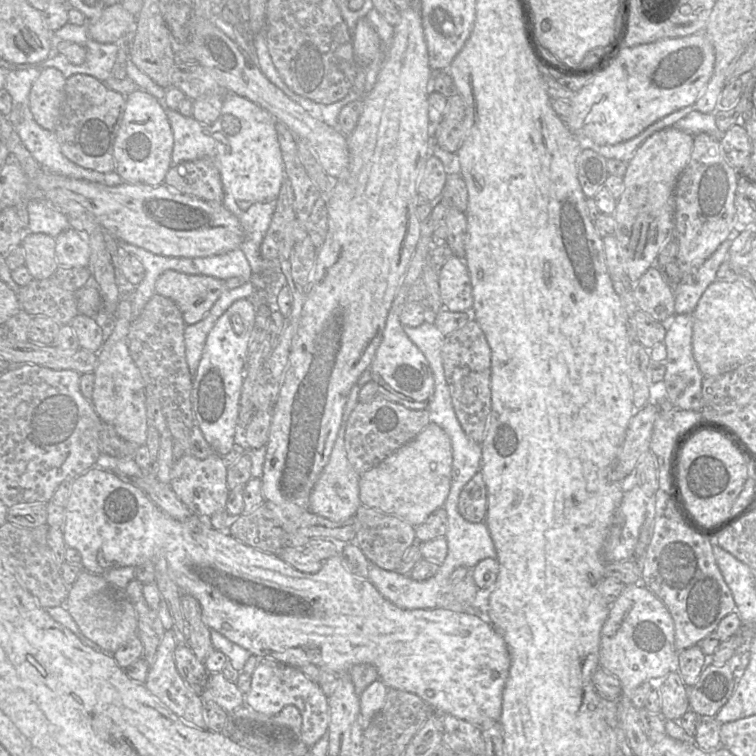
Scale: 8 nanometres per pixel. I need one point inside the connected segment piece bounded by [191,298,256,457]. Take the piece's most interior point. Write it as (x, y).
(216, 388)

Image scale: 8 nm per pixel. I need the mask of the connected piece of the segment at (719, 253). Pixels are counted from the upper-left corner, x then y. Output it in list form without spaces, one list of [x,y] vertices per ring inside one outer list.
[[[733,229],[728,238],[702,264],[697,272],[684,274],[674,290],[675,314],[693,314],[705,289],[717,278],[721,263],[728,258],[732,241],[740,232]]]

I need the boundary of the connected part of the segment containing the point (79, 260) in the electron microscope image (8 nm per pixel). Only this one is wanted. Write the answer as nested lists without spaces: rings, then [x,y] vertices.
[[[72,227],[62,231],[55,237],[55,256],[62,267],[88,267],[90,247],[78,231]]]

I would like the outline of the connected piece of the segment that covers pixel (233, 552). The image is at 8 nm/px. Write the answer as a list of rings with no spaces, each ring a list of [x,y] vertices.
[[[93,467],[72,481],[71,491],[64,508],[63,539],[68,548],[77,550],[81,555],[81,568],[91,574],[103,575],[107,571],[125,566],[135,567],[145,561],[152,561],[156,556],[164,556],[168,564],[168,574],[178,586],[181,594],[193,596],[201,606],[202,620],[211,630],[217,631],[231,642],[241,646],[252,655],[261,659],[272,659],[281,664],[301,668],[312,664],[336,675],[349,673],[358,664],[371,664],[376,667],[381,680],[389,689],[396,689],[417,695],[433,712],[450,714],[465,720],[480,731],[489,729],[499,723],[502,712],[502,694],[509,674],[511,658],[505,640],[498,631],[480,613],[454,612],[445,609],[413,609],[405,610],[397,607],[384,598],[369,579],[359,579],[352,575],[344,565],[341,554],[334,555],[323,562],[321,569],[314,574],[296,570],[280,558],[278,554],[263,552],[250,547],[230,536],[226,531],[214,529],[208,518],[192,515],[186,521],[178,521],[160,510],[142,491],[129,479],[122,478],[110,471]]]

